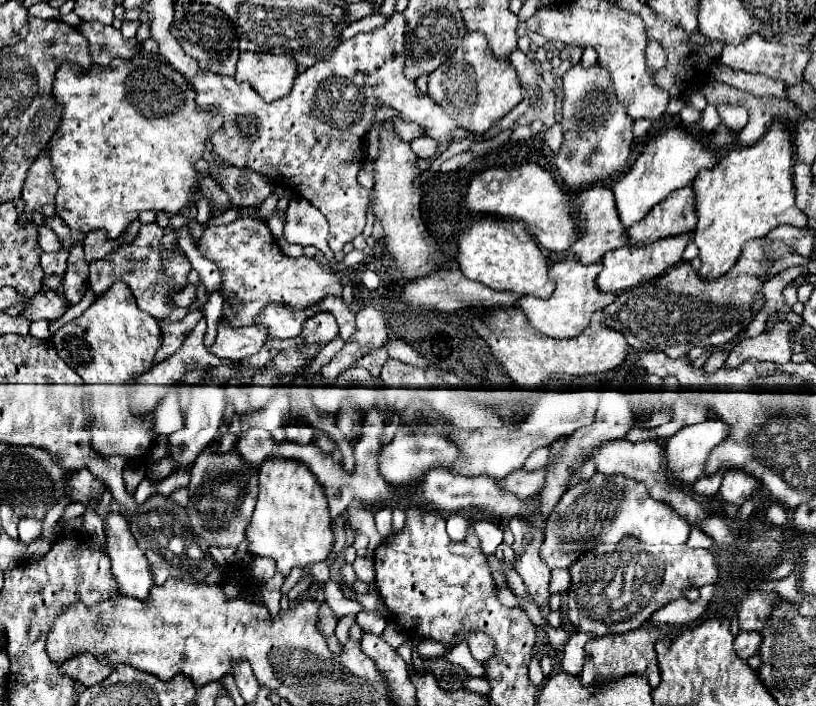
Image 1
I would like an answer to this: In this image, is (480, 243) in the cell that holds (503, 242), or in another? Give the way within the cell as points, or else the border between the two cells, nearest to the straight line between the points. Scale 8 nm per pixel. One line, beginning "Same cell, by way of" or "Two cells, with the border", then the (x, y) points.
Same cell, by way of (489, 242)

